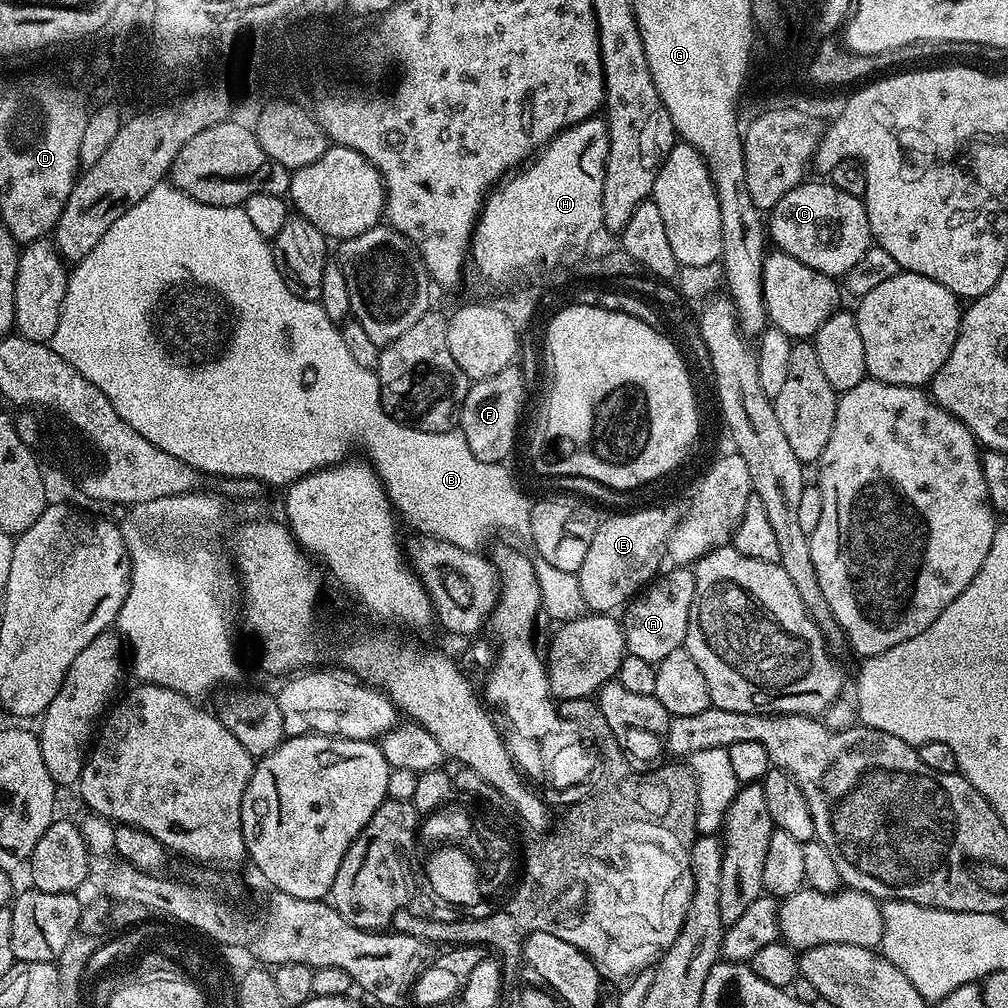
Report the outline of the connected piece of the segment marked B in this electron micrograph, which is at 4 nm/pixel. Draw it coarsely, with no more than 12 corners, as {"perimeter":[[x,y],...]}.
{"perimeter":[[161,182],[50,347],[154,446],[287,486],[368,451],[417,533],[528,532],[382,406],[243,207]]}

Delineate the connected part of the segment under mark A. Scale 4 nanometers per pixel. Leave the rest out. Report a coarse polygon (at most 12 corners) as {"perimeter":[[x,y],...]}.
{"perimeter":[[695,571],[657,575],[622,612],[627,655],[683,645]]}

